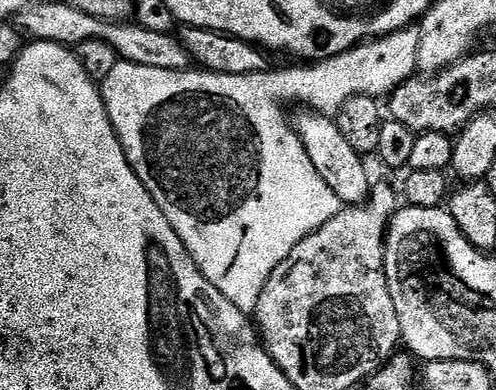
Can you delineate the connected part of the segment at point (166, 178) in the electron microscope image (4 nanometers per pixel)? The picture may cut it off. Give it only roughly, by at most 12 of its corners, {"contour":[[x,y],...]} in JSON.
{"contour":[[416,25],[227,76],[118,60],[131,168],[246,316],[343,206],[281,106],[418,73]]}

